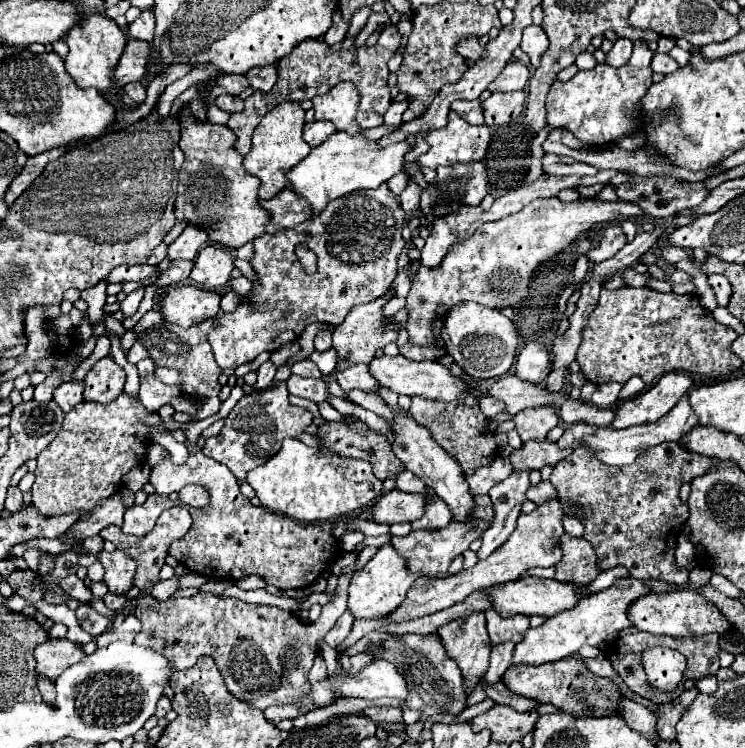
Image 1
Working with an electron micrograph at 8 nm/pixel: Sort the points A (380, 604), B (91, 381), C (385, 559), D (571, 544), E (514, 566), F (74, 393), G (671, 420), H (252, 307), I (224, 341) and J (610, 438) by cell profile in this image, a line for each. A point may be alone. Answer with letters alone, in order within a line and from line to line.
A C
B
D
E
F
G J
H I

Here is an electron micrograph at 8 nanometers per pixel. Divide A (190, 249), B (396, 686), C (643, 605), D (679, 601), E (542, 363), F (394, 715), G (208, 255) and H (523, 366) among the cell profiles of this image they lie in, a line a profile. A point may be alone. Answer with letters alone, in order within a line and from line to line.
A
B
C D
E H
F
G

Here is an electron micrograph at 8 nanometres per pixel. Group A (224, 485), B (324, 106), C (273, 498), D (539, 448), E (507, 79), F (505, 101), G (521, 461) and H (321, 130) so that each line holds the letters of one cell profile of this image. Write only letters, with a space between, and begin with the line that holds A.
A
B
C
D G
E
F
H

